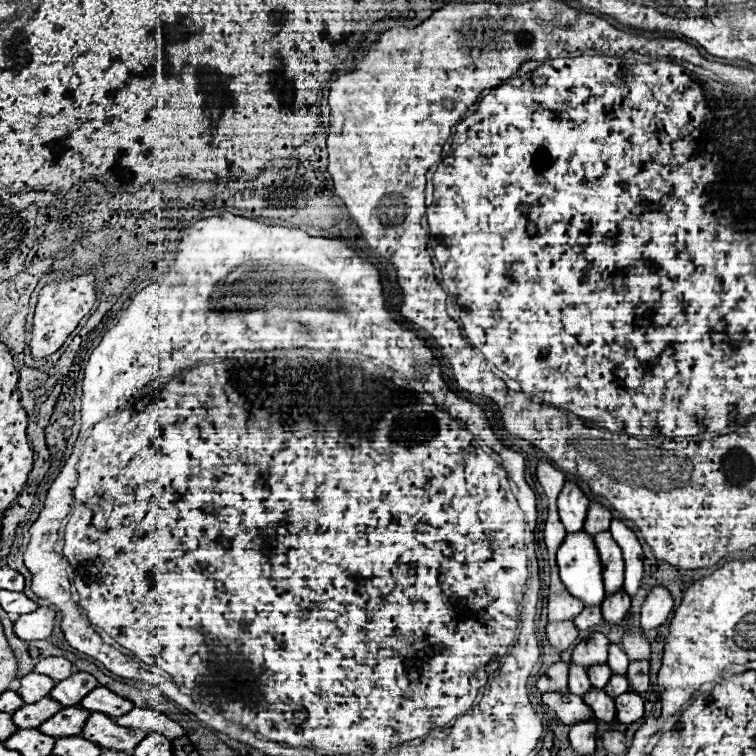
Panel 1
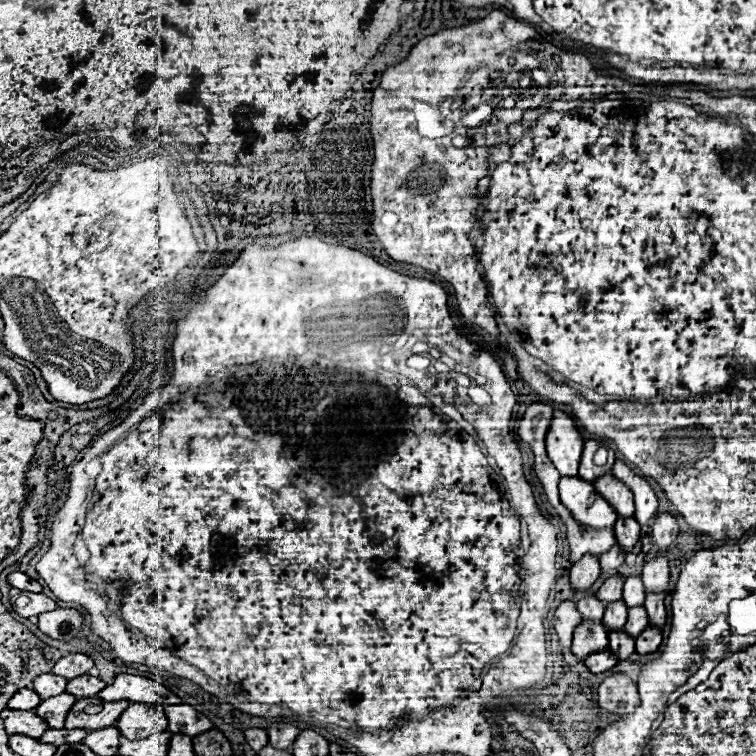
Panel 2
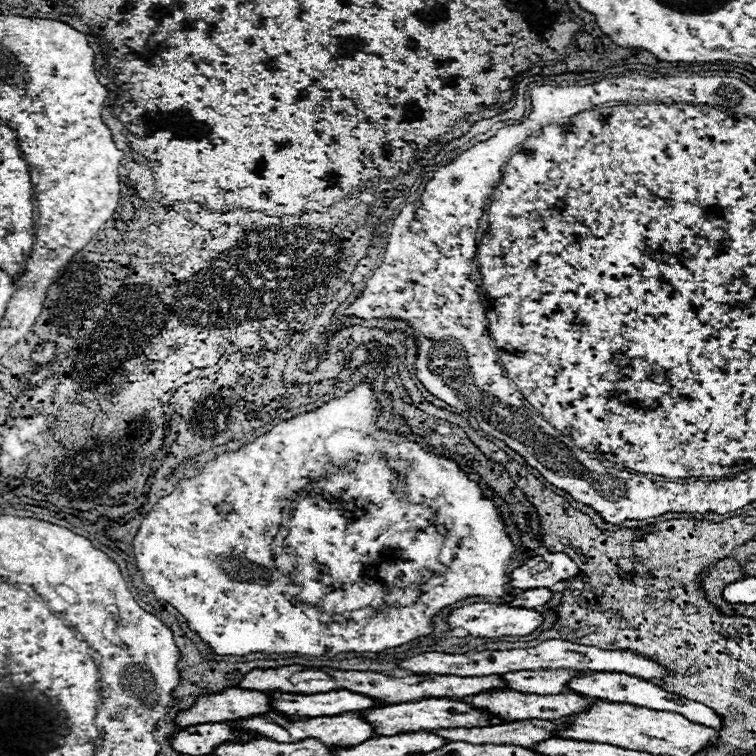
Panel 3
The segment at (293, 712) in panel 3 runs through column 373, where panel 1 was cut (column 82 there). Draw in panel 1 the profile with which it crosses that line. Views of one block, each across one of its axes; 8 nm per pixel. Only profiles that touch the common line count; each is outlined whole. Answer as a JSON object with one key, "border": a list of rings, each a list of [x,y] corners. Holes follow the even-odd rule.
{"border":[[[98,686],[88,696],[84,696],[80,700],[80,706],[90,710],[90,712],[102,712],[102,714],[108,714],[108,716],[114,716],[114,718],[128,714],[134,708],[134,704],[130,700],[116,696],[114,692],[110,692],[104,686]]]}

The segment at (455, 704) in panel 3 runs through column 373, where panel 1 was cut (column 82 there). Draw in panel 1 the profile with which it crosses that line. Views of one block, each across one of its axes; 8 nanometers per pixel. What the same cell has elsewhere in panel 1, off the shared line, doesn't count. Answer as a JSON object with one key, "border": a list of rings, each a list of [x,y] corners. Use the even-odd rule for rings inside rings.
{"border":[[[68,706],[62,708],[56,716],[46,720],[44,724],[38,726],[40,732],[52,738],[64,738],[64,736],[78,736],[80,728],[84,726],[84,720],[88,720],[90,712],[84,712],[84,708],[78,706]]]}

